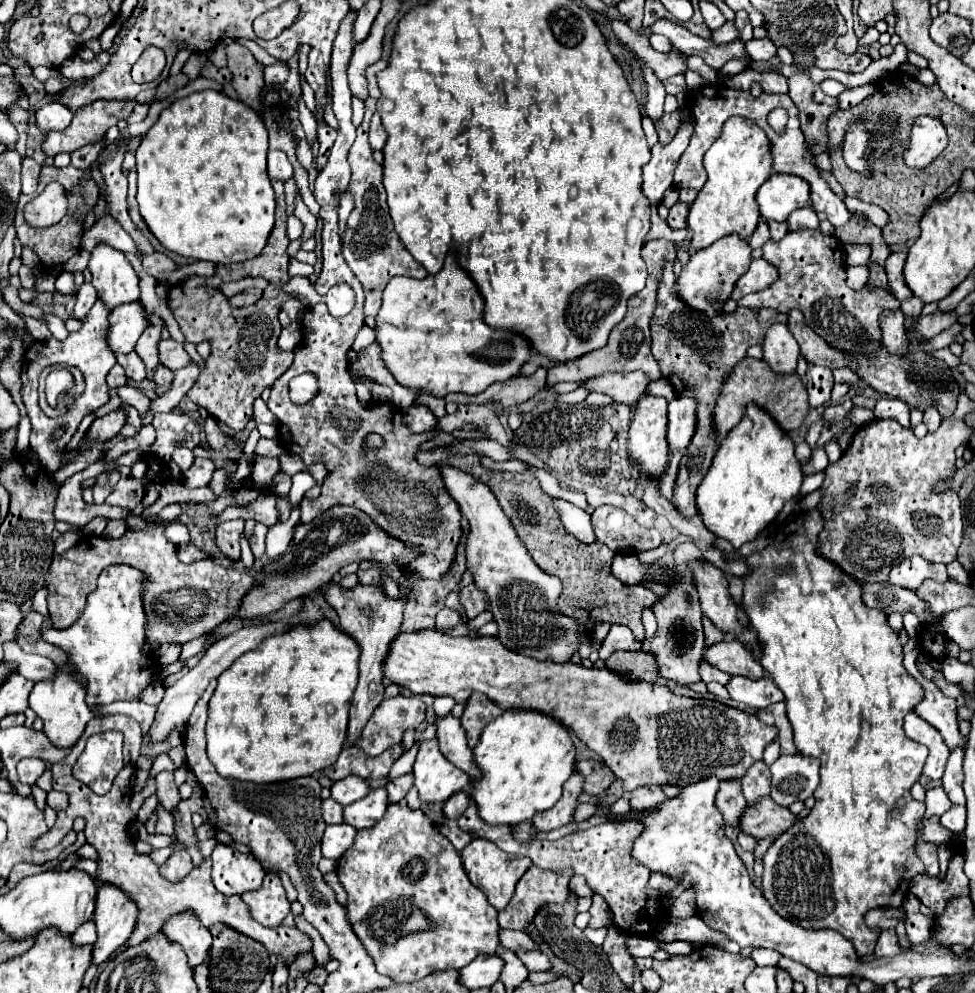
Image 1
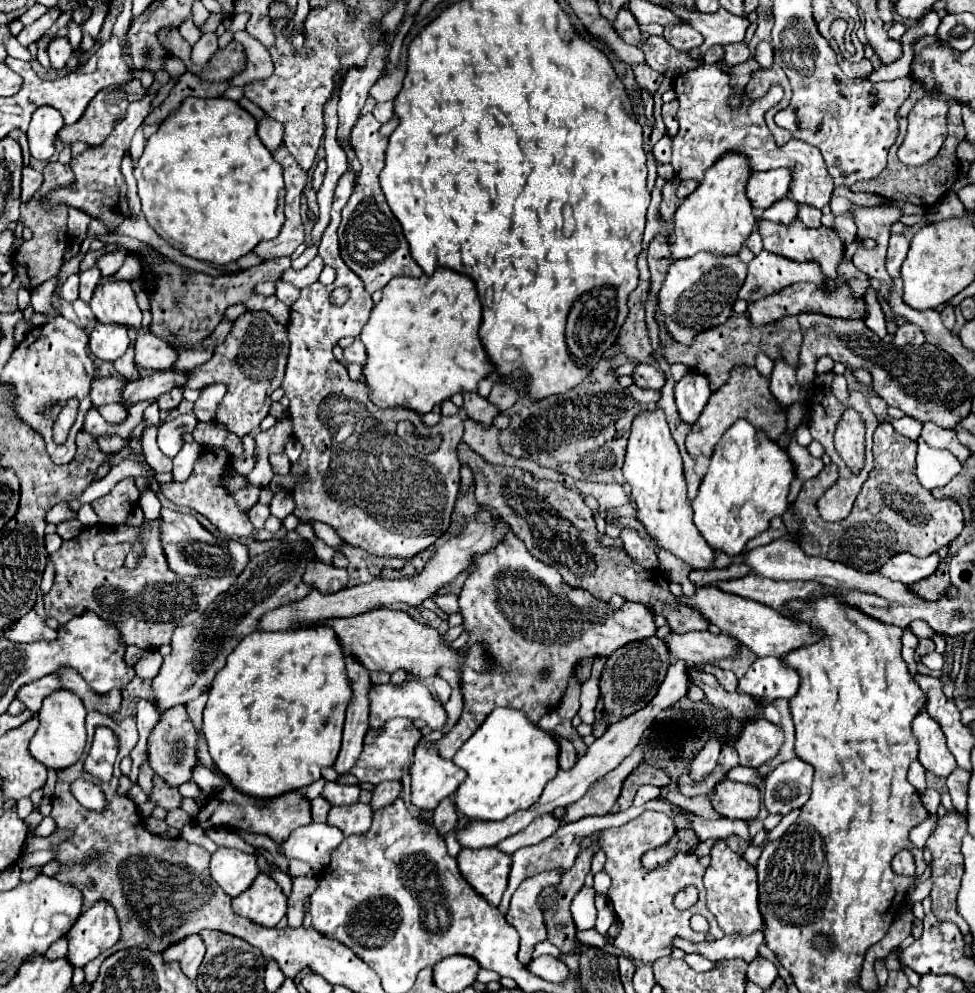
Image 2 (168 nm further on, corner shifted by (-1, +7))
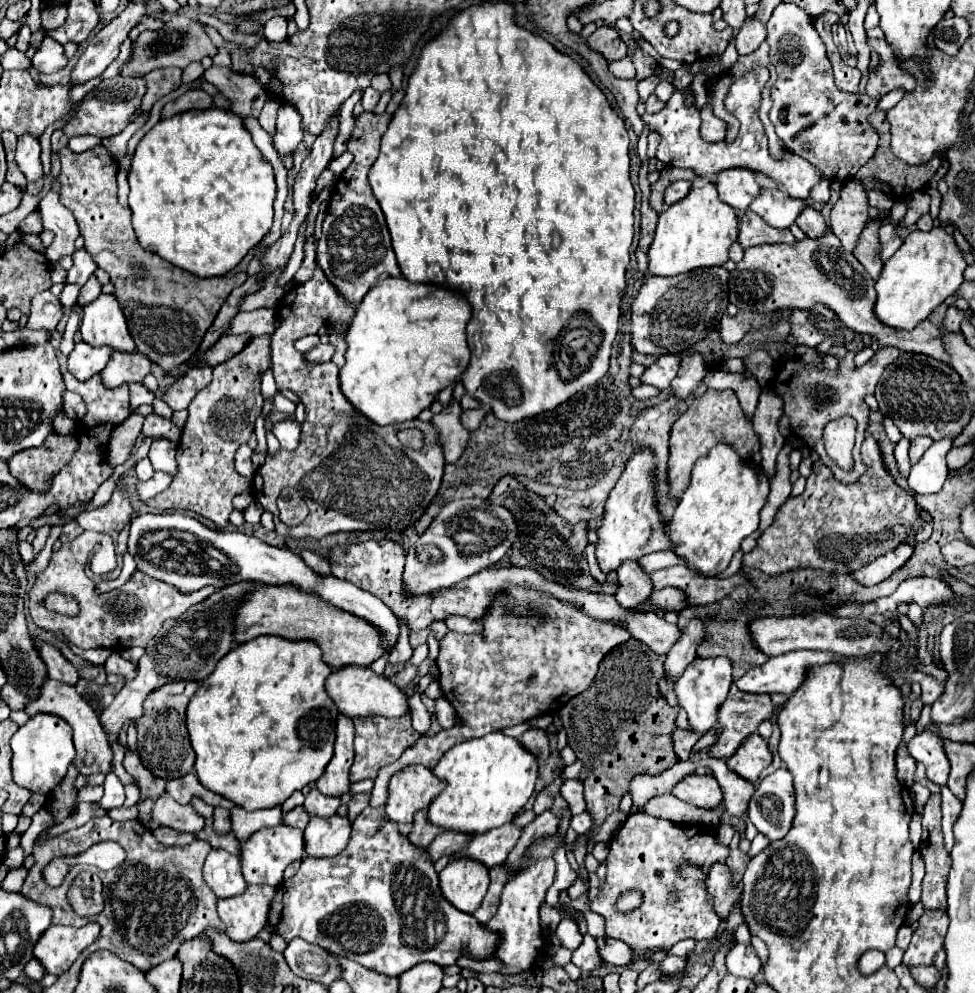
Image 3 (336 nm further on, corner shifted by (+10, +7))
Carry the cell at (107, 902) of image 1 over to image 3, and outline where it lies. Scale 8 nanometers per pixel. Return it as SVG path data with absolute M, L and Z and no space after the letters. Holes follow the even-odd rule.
M89 922L81 928L49 926L33 948L33 958L41 962L47 974L61 976L77 956L99 936L99 924Z

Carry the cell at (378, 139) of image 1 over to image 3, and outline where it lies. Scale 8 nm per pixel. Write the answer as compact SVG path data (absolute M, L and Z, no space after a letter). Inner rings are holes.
M367 88L367 90L363 92L363 96L361 96L361 104L363 104L363 108L365 108L367 112L371 112L371 110L377 106L379 98L381 98L381 94L379 94L377 90L373 90L373 88Z

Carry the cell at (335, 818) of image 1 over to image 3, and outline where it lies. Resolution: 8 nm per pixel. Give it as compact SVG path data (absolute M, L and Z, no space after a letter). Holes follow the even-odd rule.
M301 806L293 808L293 810L291 810L291 812L287 812L287 814L285 814L285 818L283 818L283 824L293 826L293 828L299 828L299 830L305 830L307 822L309 822L309 814L307 814Z

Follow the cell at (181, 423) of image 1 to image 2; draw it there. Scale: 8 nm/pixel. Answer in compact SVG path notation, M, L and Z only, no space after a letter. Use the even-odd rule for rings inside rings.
M180 414L178 418L160 424L158 426L158 446L160 446L160 450L166 456L174 458L180 452L180 448L184 446L184 438L182 436L186 432L192 434L196 424L198 424L196 416L188 416L188 414Z

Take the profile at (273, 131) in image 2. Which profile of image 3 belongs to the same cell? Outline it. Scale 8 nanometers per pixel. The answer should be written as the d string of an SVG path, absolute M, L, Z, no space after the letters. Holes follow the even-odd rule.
M211 66L205 70L203 78L233 102L233 112L239 116L259 116L267 92L261 88L261 84L257 84L253 76L241 76L229 68Z

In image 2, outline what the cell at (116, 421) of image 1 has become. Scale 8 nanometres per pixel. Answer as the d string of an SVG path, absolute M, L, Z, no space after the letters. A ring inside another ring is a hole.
M162 372L150 378L128 382L124 386L124 400L128 400L124 408L128 410L132 404L138 404L144 400L156 400L160 394L164 394L172 386L184 386L184 384L186 384L186 374L176 374L176 372Z

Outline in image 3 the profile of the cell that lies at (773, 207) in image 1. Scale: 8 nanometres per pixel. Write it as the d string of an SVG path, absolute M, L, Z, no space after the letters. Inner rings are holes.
M743 168L719 172L713 184L719 192L719 198L735 210L747 210L761 190L761 186L755 180L755 172Z

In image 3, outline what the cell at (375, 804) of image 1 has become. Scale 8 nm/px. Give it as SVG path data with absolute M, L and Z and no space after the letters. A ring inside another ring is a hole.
M313 816L303 832L305 838L305 856L313 858L331 858L337 856L349 840L351 824L343 816L317 818Z

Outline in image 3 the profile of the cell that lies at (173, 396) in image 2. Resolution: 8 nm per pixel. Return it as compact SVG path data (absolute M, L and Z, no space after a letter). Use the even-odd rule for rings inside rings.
M149 414L145 424L143 424L143 436L151 438L151 440L165 438L165 440L177 442L179 436L181 436L181 430L173 422L167 422L167 420L163 420L163 418L155 416L155 414Z

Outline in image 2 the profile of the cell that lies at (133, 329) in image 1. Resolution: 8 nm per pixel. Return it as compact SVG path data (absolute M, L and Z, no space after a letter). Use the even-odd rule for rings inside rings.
M98 324L90 334L88 348L94 358L114 362L128 350L128 346L128 328L120 328L120 324Z

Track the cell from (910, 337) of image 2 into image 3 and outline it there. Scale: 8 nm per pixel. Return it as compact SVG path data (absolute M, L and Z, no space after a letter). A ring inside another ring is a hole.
M881 348L875 352L875 356L865 366L855 368L855 370L819 368L813 364L805 364L797 356L791 356L789 360L785 360L785 364L779 364L777 376L771 382L771 390L783 398L783 412L791 420L793 436L797 436L811 450L815 450L821 456L821 460L833 470L839 482L851 484L865 472L865 466L859 458L859 448L865 438L865 426L869 424L869 406L865 404L865 396L875 392L875 384L881 378L881 372L885 370L885 366L893 364L893 360L897 360L899 354L901 352L897 348ZM841 416L851 416L857 420L857 438L855 438L855 448L853 448L853 468L851 470L841 470L825 454L825 446L823 446L823 428L827 426L827 422L837 420Z

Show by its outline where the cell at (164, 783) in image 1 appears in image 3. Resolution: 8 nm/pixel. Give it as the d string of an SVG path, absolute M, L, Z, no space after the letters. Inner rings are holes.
M165 684L163 688L155 688L147 700L145 700L145 712L137 720L137 752L141 756L141 762L147 770L151 770L155 776L163 780L173 780L189 774L195 764L195 752L189 744L189 734L185 726L185 710L187 702L193 696L193 692L199 688L199 684Z

